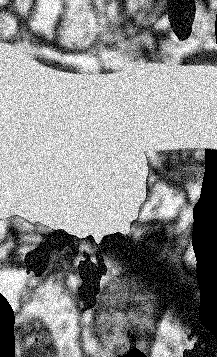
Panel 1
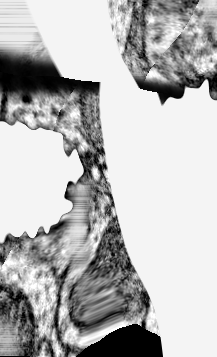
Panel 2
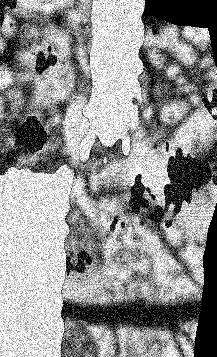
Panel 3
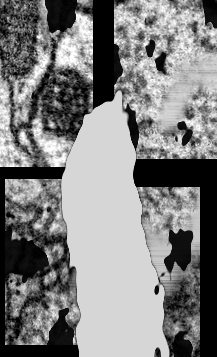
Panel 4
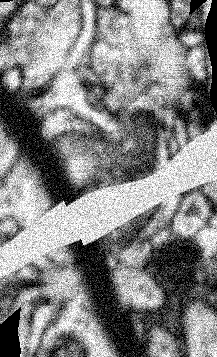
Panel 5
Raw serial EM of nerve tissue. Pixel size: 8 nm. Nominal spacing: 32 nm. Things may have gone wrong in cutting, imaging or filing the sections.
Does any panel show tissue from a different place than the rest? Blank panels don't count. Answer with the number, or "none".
4

